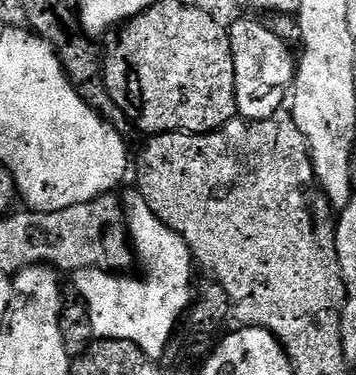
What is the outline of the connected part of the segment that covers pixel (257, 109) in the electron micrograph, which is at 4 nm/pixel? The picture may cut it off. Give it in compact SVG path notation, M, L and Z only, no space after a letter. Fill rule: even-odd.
M261 20L238 21L228 29L236 71L237 116L247 121L267 121L287 104L296 72L296 57Z

